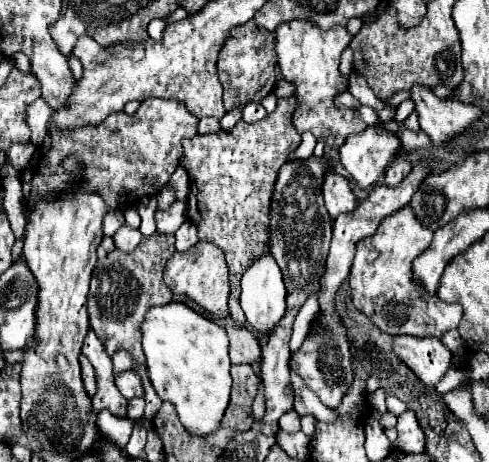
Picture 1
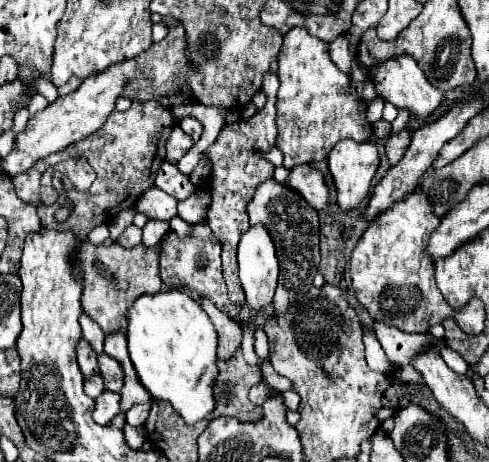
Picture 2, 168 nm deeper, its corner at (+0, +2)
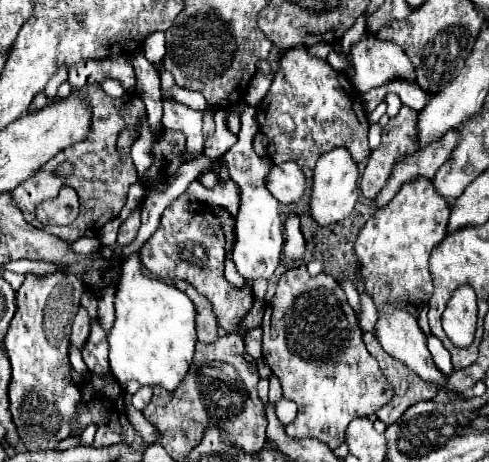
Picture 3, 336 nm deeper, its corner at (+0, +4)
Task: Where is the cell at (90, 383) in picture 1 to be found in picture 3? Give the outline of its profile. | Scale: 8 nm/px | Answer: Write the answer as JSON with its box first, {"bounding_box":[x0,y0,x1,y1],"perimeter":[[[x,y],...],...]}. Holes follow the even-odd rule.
{"bounding_box":[70,306,90,350],"perimeter":[[[80,306],[76,318],[74,318],[74,324],[72,324],[72,336],[70,336],[70,344],[78,350],[84,348],[86,340],[90,336],[90,318],[86,314],[86,310]]]}

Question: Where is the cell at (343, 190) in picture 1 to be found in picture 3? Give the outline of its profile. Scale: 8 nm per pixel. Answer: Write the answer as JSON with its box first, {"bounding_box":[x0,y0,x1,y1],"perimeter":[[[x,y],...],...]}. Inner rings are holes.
{"bounding_box":[268,162,306,204],"perimeter":[[[286,162],[282,166],[274,166],[268,186],[278,202],[294,204],[306,192],[306,176],[296,162]]]}

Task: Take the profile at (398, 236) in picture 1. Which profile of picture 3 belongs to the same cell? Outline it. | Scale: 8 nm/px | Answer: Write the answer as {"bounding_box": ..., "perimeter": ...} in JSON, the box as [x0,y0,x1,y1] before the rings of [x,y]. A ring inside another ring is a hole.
{"bounding_box":[354,178,450,316],"perimeter":[[[416,178],[414,182],[406,182],[402,190],[364,224],[354,242],[354,252],[366,294],[370,294],[378,308],[404,308],[414,316],[422,312],[434,294],[434,282],[428,270],[430,252],[444,240],[448,216],[450,202],[440,198],[430,180]]]}

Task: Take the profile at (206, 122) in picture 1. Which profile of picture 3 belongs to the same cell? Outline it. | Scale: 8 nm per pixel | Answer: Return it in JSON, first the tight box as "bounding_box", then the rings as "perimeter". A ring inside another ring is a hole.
{"bounding_box":[164,98,204,158],"perimeter":[[[164,98],[164,128],[180,130],[186,136],[186,152],[194,158],[204,154],[204,136],[202,136],[202,112],[192,110],[184,104],[178,104],[170,98]]]}

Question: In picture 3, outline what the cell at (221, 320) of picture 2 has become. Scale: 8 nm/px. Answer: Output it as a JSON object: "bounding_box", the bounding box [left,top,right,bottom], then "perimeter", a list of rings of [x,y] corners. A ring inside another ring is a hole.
{"bounding_box":[174,280,218,344],"perimeter":[[[174,280],[176,288],[180,288],[184,294],[188,294],[192,298],[192,302],[196,304],[198,310],[198,318],[196,318],[196,326],[198,326],[198,340],[204,344],[212,344],[218,340],[218,320],[216,314],[212,310],[212,304],[206,296],[202,296],[194,286],[190,286],[184,280]]]}

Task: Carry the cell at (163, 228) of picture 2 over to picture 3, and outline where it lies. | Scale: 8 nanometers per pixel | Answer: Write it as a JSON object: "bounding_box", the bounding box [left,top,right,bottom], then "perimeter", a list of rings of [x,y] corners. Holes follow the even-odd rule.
{"bounding_box":[108,252,196,394],"perimeter":[[[138,252],[130,254],[122,268],[122,282],[116,292],[116,322],[108,334],[110,344],[110,368],[120,388],[128,394],[144,386],[162,386],[174,392],[194,360],[196,350],[196,306],[176,286],[156,282],[142,276],[142,264]]]}

